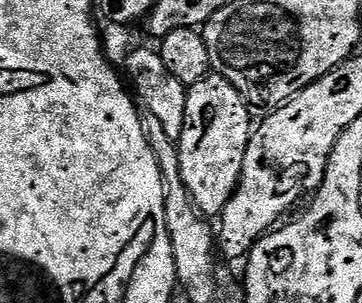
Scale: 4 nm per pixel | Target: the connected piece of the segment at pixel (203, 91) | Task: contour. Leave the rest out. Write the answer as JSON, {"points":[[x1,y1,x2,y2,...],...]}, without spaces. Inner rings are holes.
{"points":[[215,73,191,84,186,97,186,121,178,140,182,181,200,214,219,217,240,184,242,161,254,130,253,112,226,81]]}

